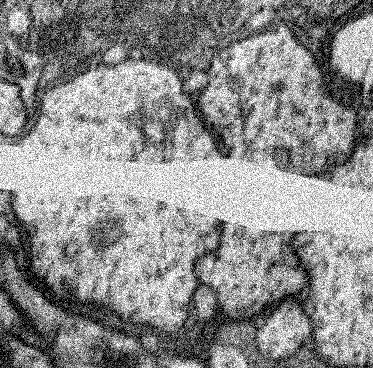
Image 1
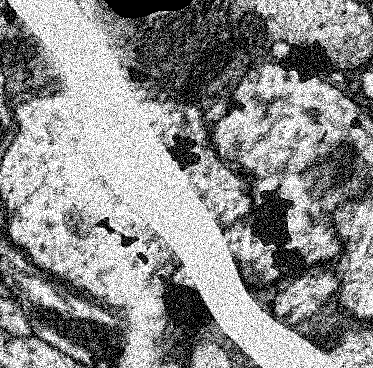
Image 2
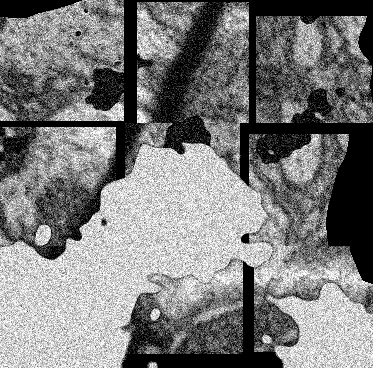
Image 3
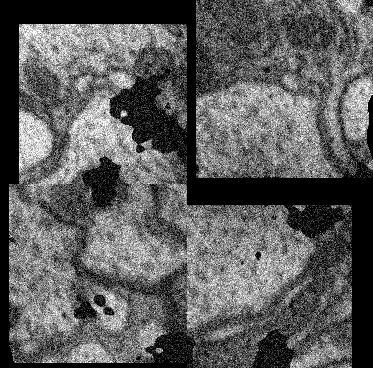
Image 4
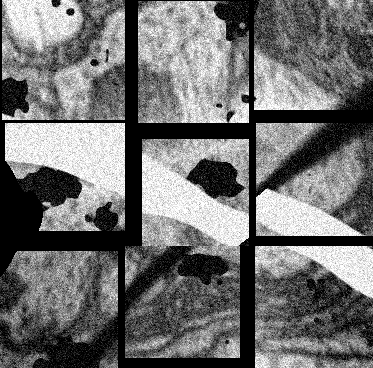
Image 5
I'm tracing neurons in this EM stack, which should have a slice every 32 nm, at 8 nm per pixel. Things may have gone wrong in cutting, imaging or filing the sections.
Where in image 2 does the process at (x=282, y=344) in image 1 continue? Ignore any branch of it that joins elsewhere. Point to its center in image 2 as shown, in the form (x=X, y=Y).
(x=307, y=293)

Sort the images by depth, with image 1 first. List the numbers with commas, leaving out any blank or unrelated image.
1, 2, 3, 4, 5

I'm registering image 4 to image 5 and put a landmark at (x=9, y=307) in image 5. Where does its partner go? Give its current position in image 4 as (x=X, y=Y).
(x=15, y=326)

